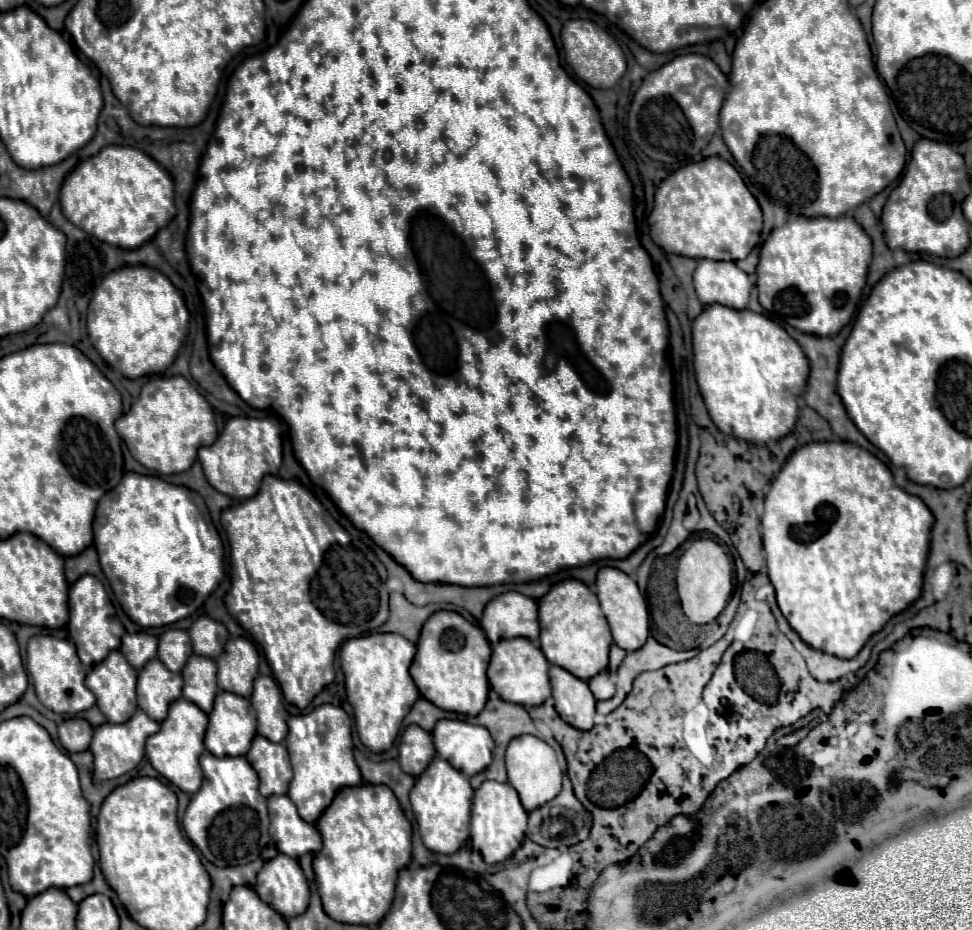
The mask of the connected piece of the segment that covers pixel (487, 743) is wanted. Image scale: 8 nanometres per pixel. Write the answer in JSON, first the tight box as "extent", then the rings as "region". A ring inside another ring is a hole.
{"extent":[432,719,494,777],"region":[[[442,719],[436,723],[432,735],[436,755],[446,759],[466,777],[484,771],[492,761],[494,741],[482,725],[470,725],[458,719]]]}

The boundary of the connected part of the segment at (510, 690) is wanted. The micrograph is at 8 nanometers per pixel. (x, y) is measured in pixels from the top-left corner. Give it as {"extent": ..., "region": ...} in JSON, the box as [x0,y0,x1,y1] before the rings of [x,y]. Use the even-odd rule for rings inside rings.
{"extent":[488,639,552,707],"region":[[[504,639],[498,643],[492,651],[490,667],[488,667],[488,681],[490,687],[508,703],[516,703],[522,707],[536,707],[542,705],[552,689],[550,689],[550,679],[548,679],[548,661],[542,655],[540,647],[534,645],[530,639]]]}

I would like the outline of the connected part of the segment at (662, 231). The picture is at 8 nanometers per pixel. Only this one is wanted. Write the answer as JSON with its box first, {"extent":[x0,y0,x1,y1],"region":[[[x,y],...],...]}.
{"extent":[648,157,762,261],"region":[[[706,157],[700,163],[684,165],[660,183],[648,225],[652,241],[664,247],[666,253],[694,259],[738,261],[746,259],[758,245],[762,211],[740,173],[728,161]]]}

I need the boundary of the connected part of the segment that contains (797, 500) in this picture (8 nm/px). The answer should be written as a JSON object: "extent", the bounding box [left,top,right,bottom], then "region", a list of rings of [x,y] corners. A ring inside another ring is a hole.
{"extent":[762,443,932,659],"region":[[[808,443],[796,449],[774,479],[762,517],[768,577],[790,627],[818,651],[852,659],[892,615],[912,605],[922,591],[932,511],[922,499],[896,487],[888,467],[854,443]]]}

